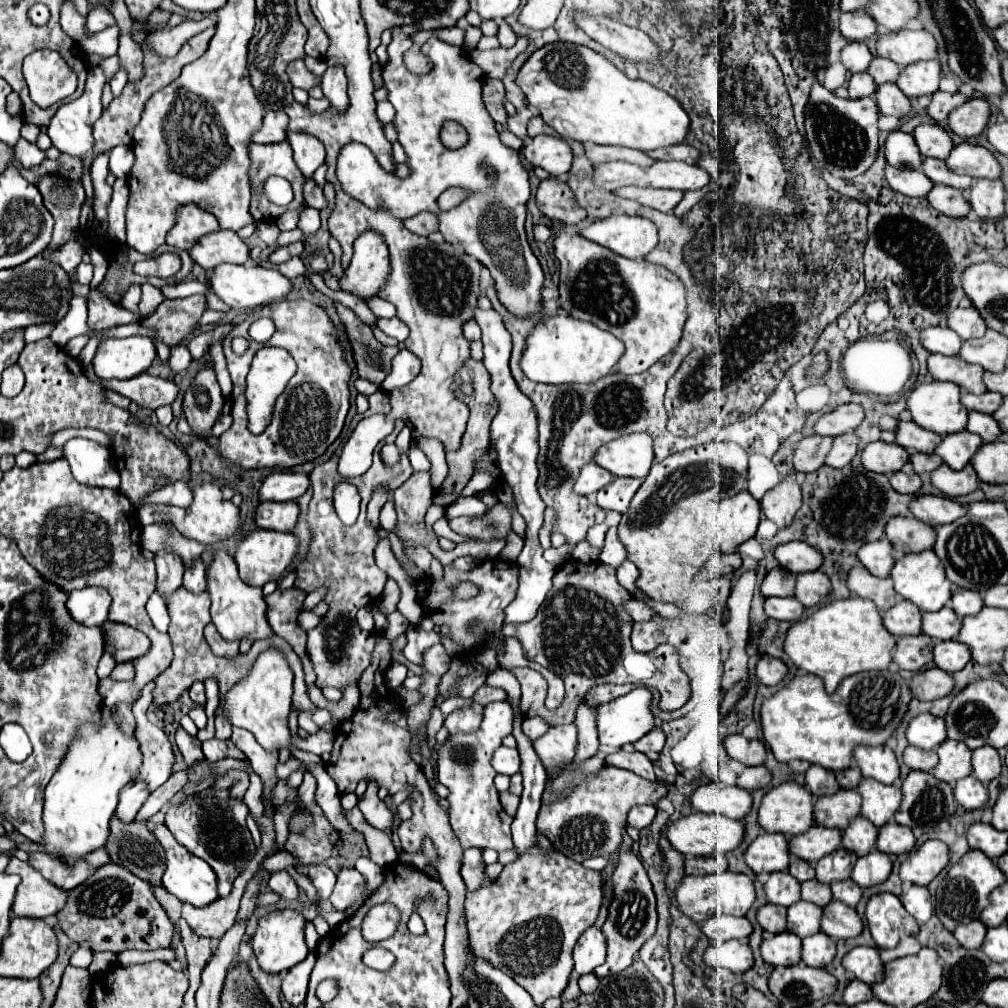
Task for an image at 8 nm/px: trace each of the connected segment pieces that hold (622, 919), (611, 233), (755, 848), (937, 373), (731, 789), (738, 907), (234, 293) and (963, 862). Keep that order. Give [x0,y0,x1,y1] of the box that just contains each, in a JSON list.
[[594,850,658,978],[580,216,658,260],[744,834,790,874],[928,354,986,394],[690,782,752,820],[676,872,756,922],[210,264,292,312],[936,850,1006,932]]

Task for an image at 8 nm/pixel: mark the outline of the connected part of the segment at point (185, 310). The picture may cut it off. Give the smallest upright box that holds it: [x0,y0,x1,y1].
[142,294,206,346]

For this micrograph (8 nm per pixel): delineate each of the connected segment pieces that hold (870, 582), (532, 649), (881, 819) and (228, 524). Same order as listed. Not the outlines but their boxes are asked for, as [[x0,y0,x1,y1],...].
[[848,564,896,612],[504,560,690,726],[858,778,902,828],[138,484,240,544]]

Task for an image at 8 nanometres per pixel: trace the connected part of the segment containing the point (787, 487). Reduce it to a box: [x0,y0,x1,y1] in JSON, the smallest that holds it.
[760,474,802,528]

